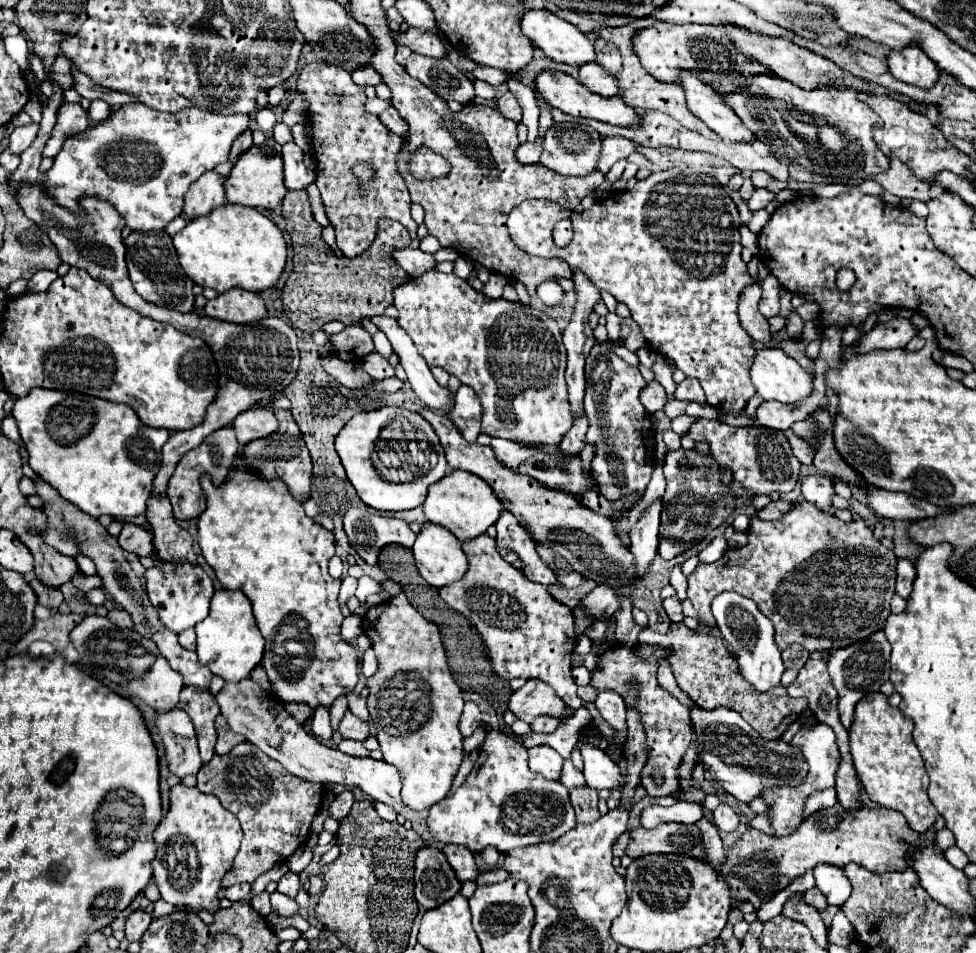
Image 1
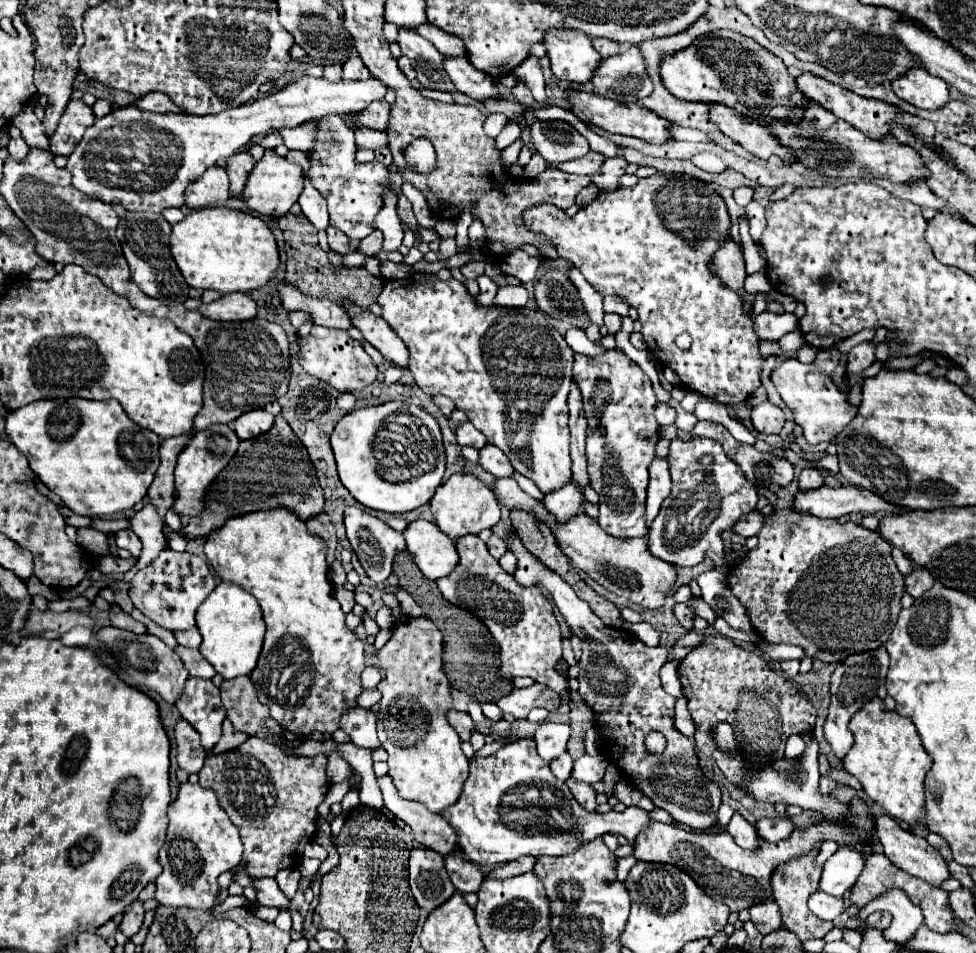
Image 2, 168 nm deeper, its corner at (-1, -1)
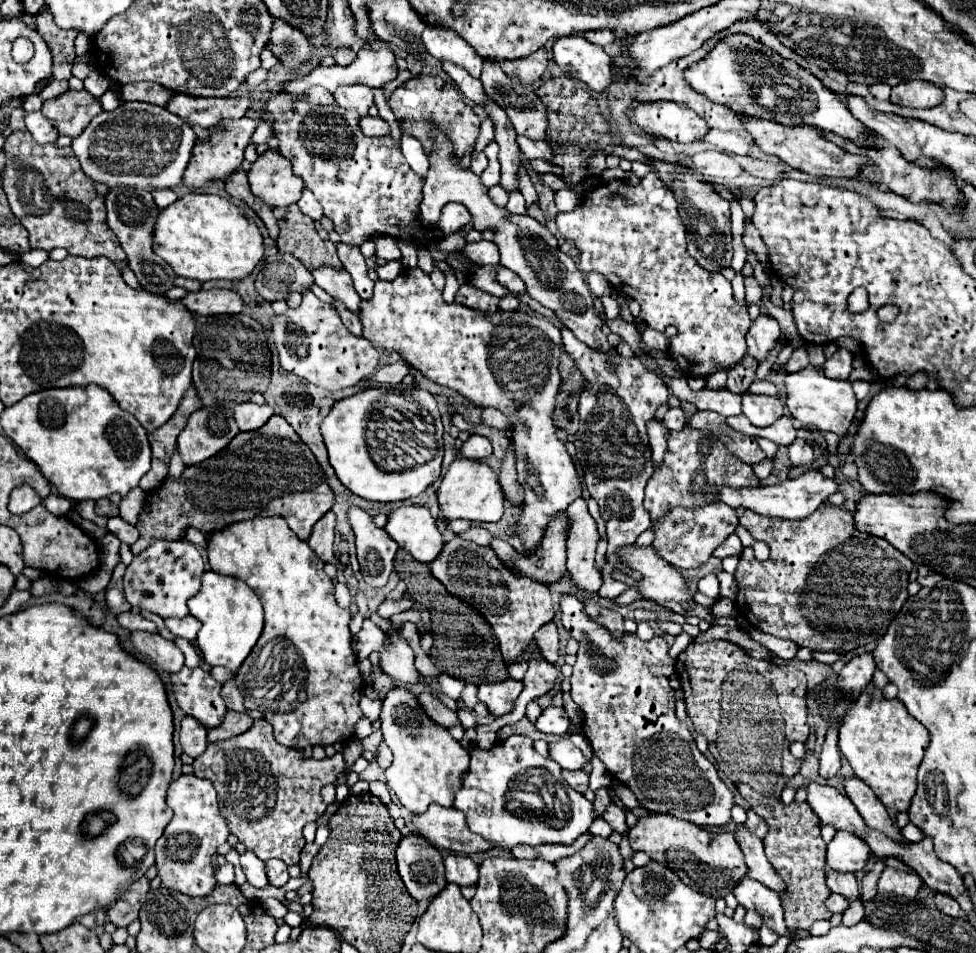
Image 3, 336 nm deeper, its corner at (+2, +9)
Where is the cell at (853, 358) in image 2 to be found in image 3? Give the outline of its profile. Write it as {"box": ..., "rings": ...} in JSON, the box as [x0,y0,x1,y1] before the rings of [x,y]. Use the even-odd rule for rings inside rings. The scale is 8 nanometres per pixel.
{"box":[823,348,853,378],"rings":[[[839,348],[831,358],[827,358],[823,368],[831,378],[849,378],[853,370],[853,354],[847,348]]]}

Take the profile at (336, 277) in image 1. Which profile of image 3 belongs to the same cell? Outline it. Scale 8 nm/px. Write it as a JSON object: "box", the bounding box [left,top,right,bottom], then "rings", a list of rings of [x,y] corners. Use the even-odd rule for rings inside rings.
{"box":[277,218,343,270],"rings":[[[301,218],[301,222],[297,222],[297,230],[293,228],[283,228],[279,230],[279,238],[277,238],[277,248],[283,254],[291,254],[297,256],[303,266],[307,266],[307,270],[315,270],[321,266],[331,266],[341,270],[343,264],[337,258],[337,250],[335,244],[331,240],[323,240],[311,218]]]}

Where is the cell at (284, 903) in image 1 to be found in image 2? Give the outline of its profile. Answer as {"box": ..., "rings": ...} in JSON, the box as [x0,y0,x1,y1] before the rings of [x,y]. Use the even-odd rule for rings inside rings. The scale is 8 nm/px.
{"box":[252,878,290,908],"rings":[[[256,878],[252,880],[252,886],[256,888],[256,898],[262,906],[276,906],[276,908],[286,908],[290,900],[282,894],[274,878]]]}

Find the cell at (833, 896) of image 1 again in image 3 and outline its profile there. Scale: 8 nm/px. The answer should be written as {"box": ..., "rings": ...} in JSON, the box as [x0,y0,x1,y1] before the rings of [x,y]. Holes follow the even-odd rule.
{"box":[827,832,871,872],"rings":[[[837,832],[827,844],[827,866],[837,872],[859,872],[869,860],[871,850],[863,840],[849,832]]]}

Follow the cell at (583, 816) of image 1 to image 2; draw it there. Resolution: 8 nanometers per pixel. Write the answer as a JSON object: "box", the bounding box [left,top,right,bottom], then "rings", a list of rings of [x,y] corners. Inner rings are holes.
{"box":[566,778,596,812],"rings":[[[568,778],[566,784],[568,784],[572,796],[574,796],[586,810],[590,810],[590,812],[596,810],[596,792],[594,792],[594,788],[592,788],[590,784],[578,782],[578,780],[574,780],[574,778]]]}

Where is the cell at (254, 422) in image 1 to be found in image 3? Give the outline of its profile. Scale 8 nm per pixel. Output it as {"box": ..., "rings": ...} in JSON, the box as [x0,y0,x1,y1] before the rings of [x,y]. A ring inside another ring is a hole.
{"box":[233,402,273,432],"rings":[[[243,402],[243,404],[235,406],[235,414],[233,416],[235,416],[235,422],[237,422],[239,430],[247,432],[247,430],[261,428],[273,416],[273,410],[269,406]]]}

